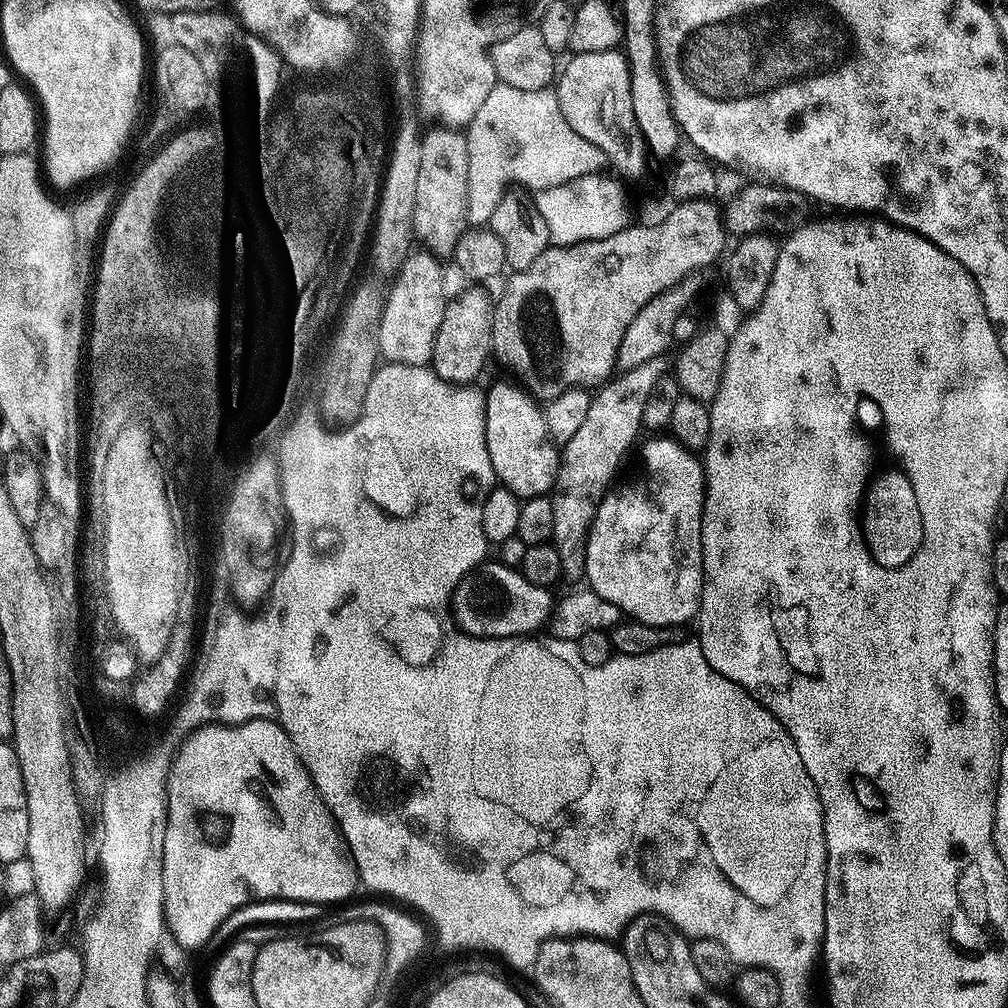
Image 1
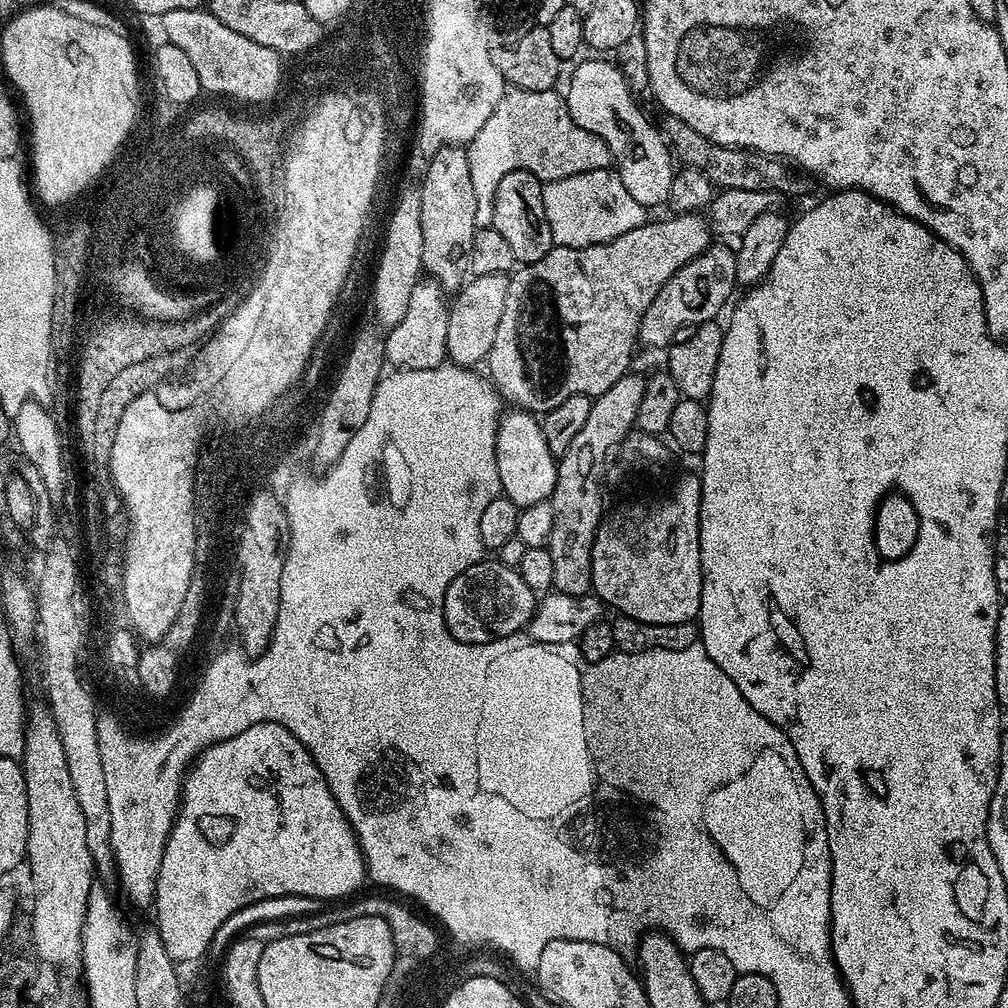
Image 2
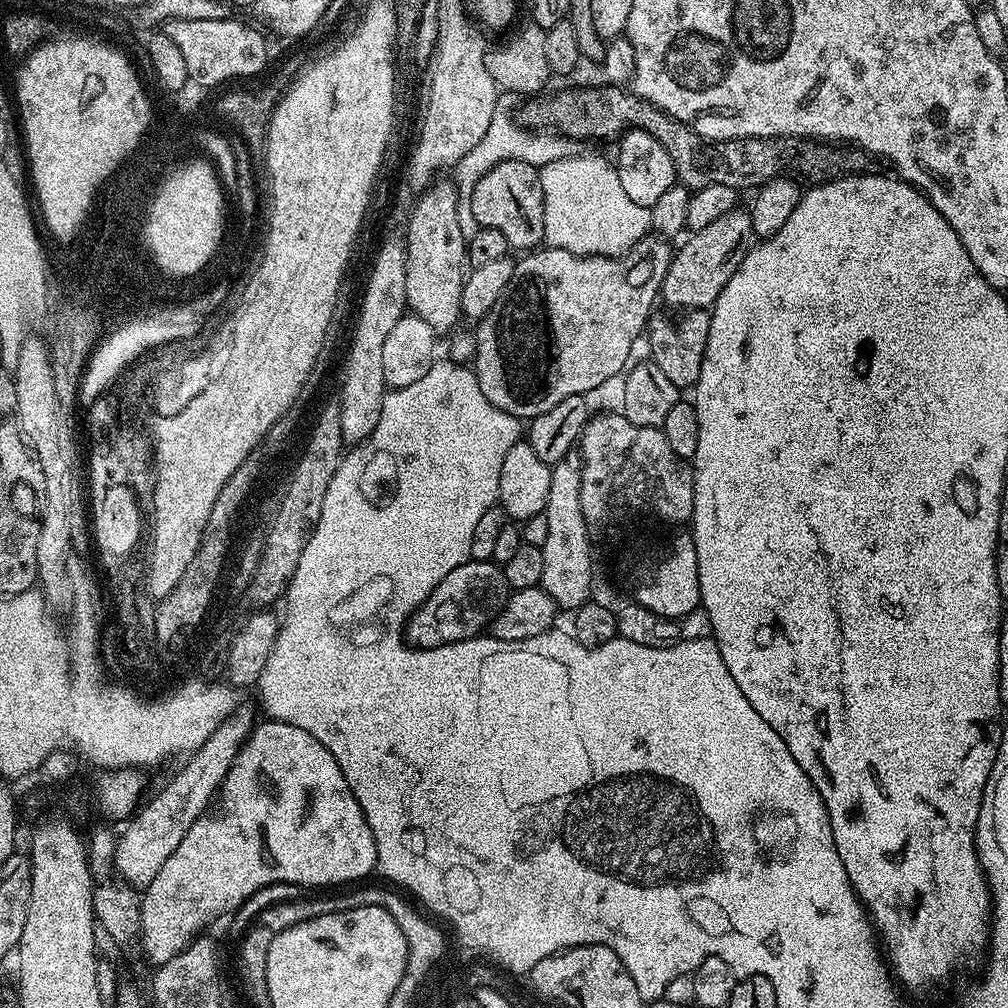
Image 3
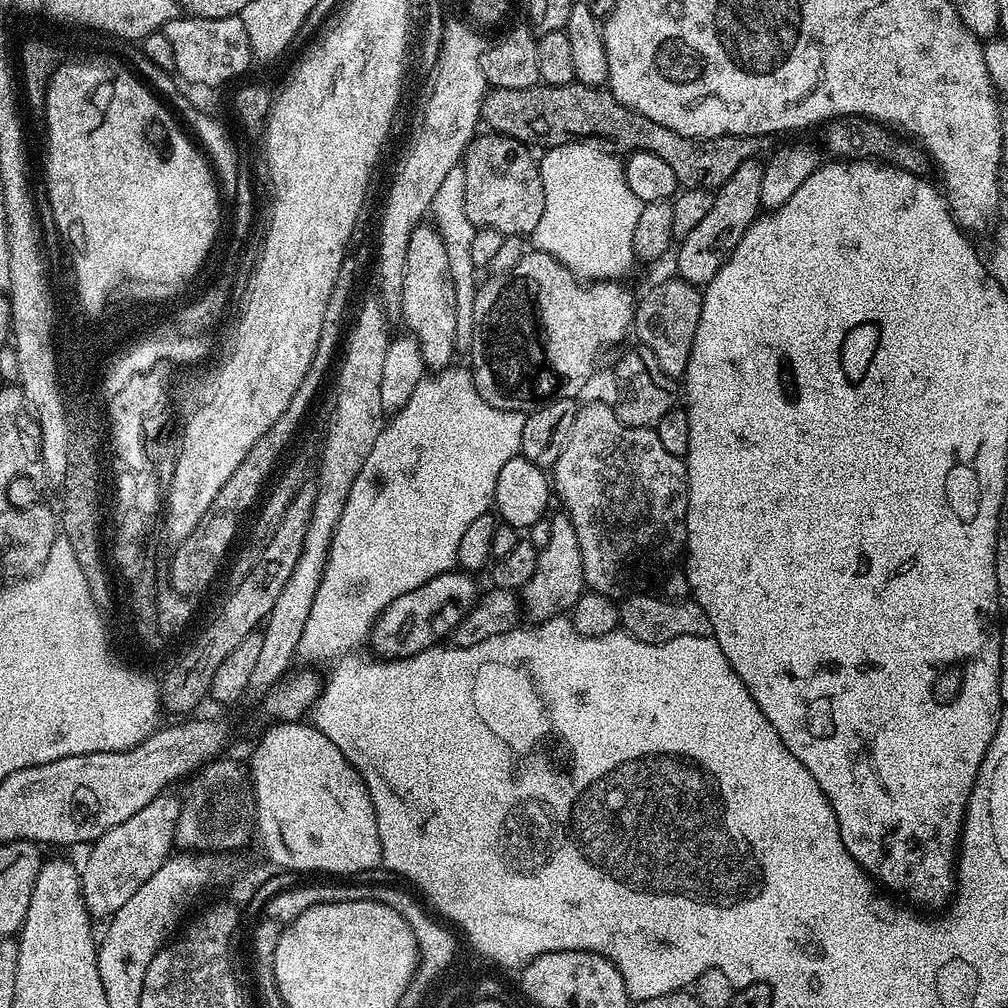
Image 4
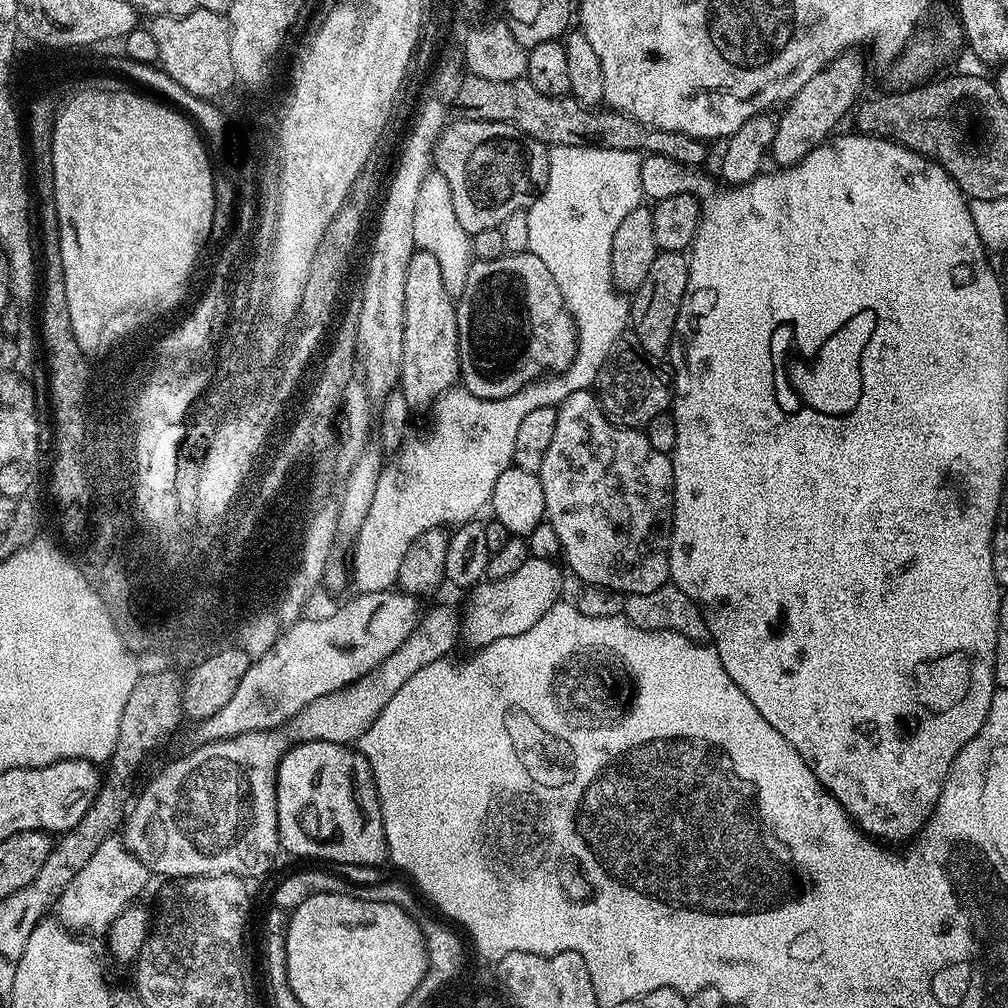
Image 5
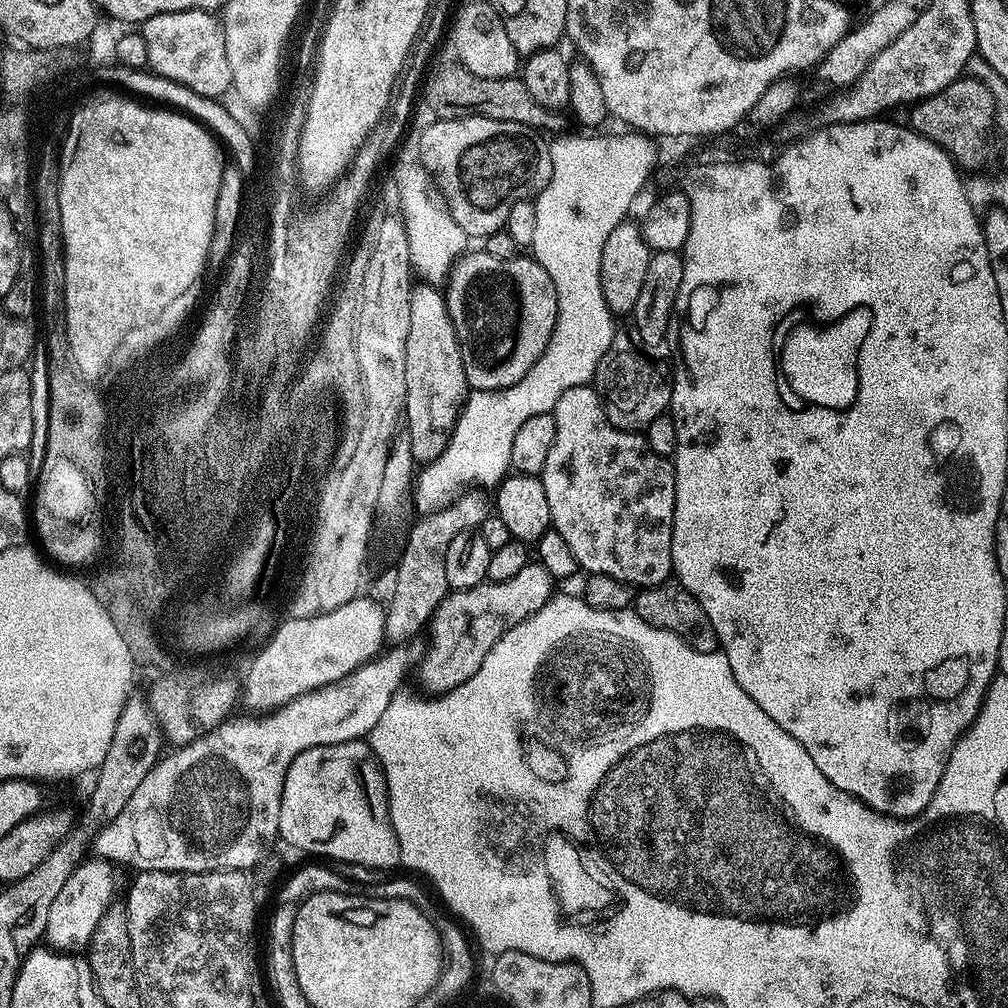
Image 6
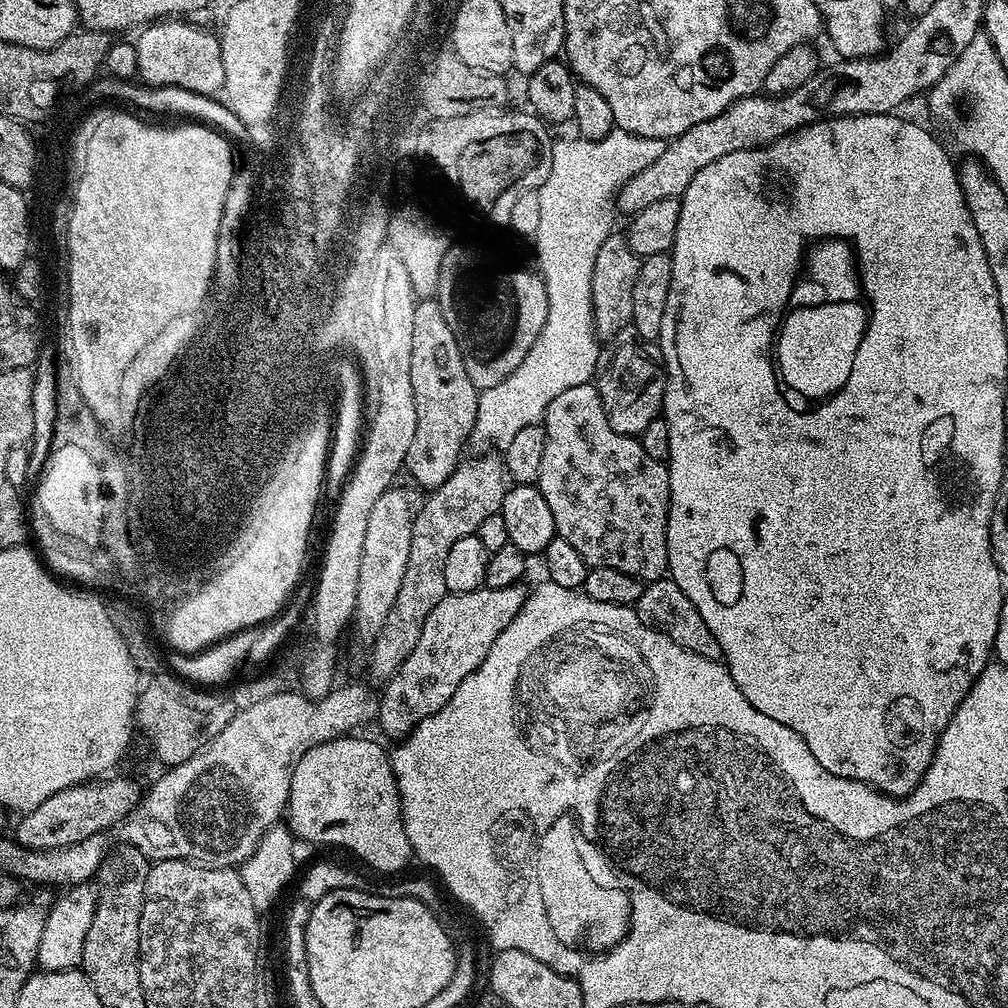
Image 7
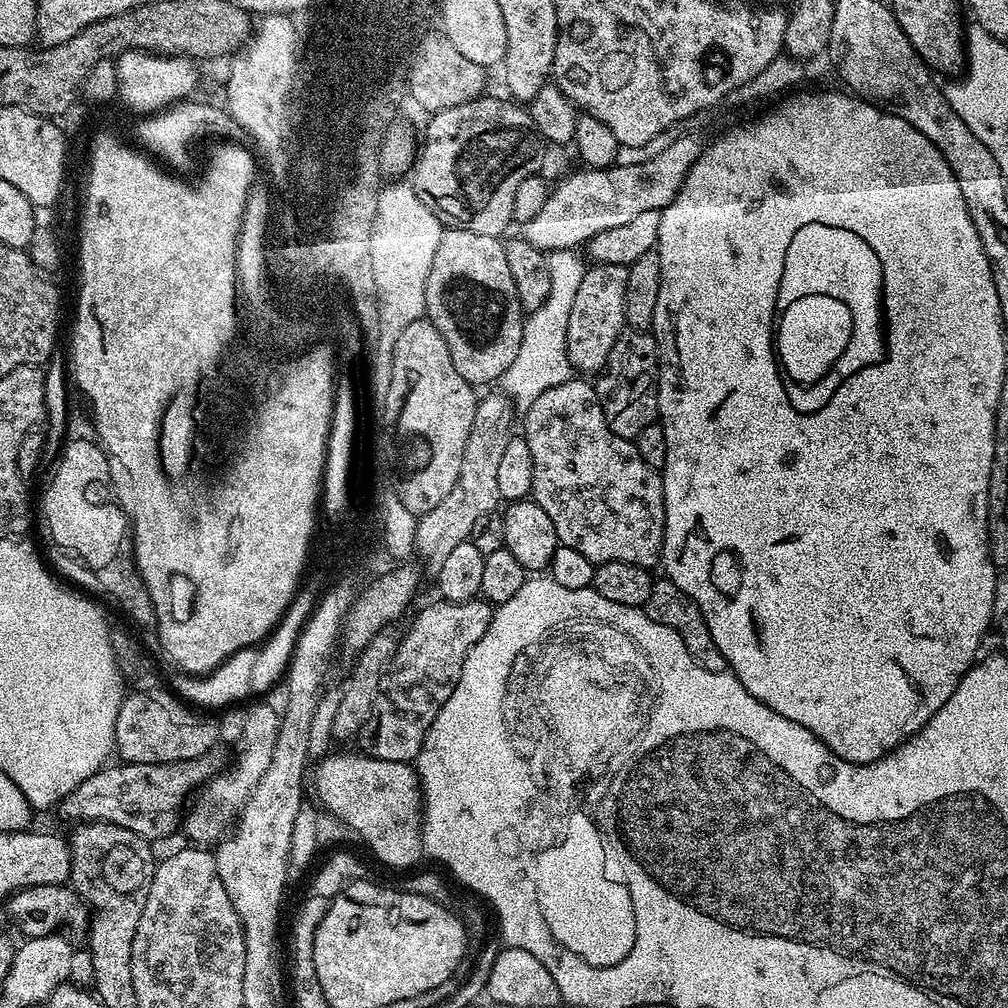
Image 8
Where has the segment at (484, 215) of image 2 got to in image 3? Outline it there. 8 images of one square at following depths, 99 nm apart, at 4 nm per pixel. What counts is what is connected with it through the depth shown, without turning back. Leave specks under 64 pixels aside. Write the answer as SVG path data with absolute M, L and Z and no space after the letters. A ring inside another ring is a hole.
M500 110L493 116L490 126L486 126L486 134L482 134L482 142L478 142L478 146L474 146L474 150L470 150L470 154L466 154L460 159L460 163L455 169L457 172L454 180L457 185L471 186L477 184L498 162L518 160L527 164L543 166L573 155L573 152L573 141L569 140L567 136L561 136L552 130L533 130L520 122L515 124L504 113L504 110Z

